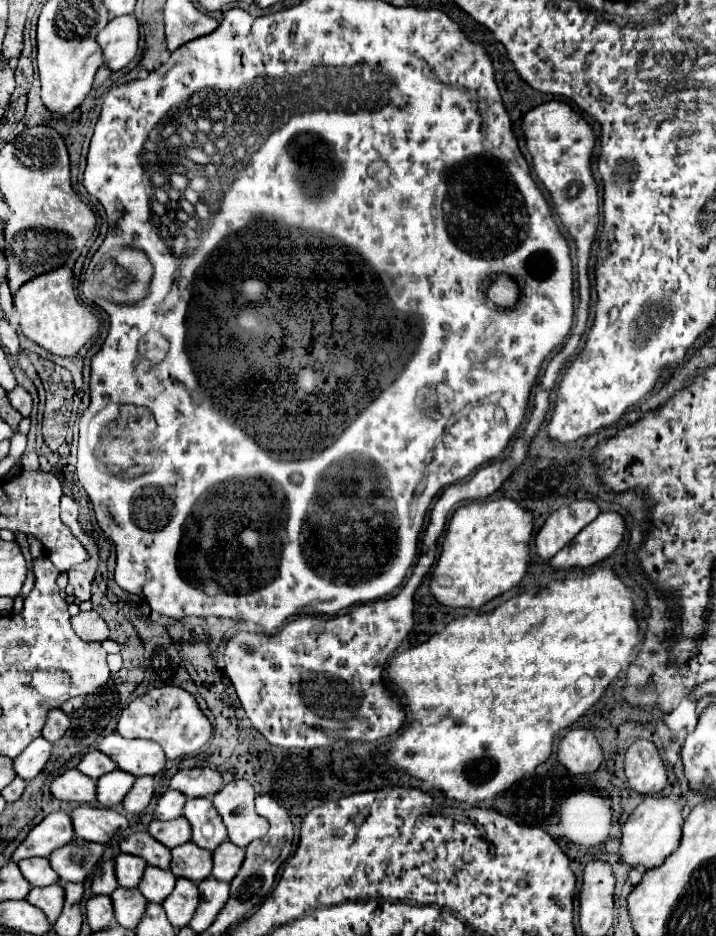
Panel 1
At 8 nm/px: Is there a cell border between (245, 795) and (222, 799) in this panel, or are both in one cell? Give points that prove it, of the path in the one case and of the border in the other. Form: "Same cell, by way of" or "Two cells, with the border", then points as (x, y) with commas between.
Same cell, by way of (234, 799)

